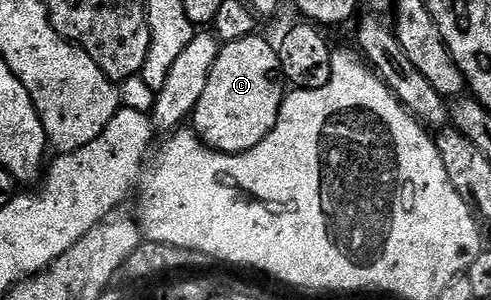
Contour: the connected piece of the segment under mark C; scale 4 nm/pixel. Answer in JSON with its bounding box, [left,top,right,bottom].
[192,36,276,154]

